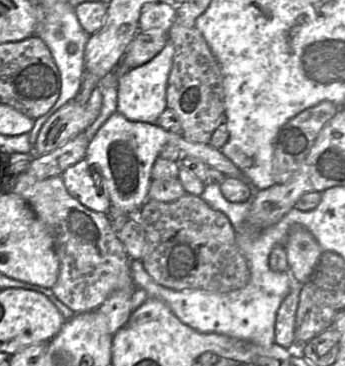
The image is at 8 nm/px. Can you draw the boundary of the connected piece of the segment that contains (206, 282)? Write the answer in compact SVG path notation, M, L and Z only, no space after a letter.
M186 193L180 199L167 203L147 200L137 212L137 219L145 231L141 261L157 284L176 291L194 289L229 293L249 282L250 268L238 247L231 222L200 196Z

